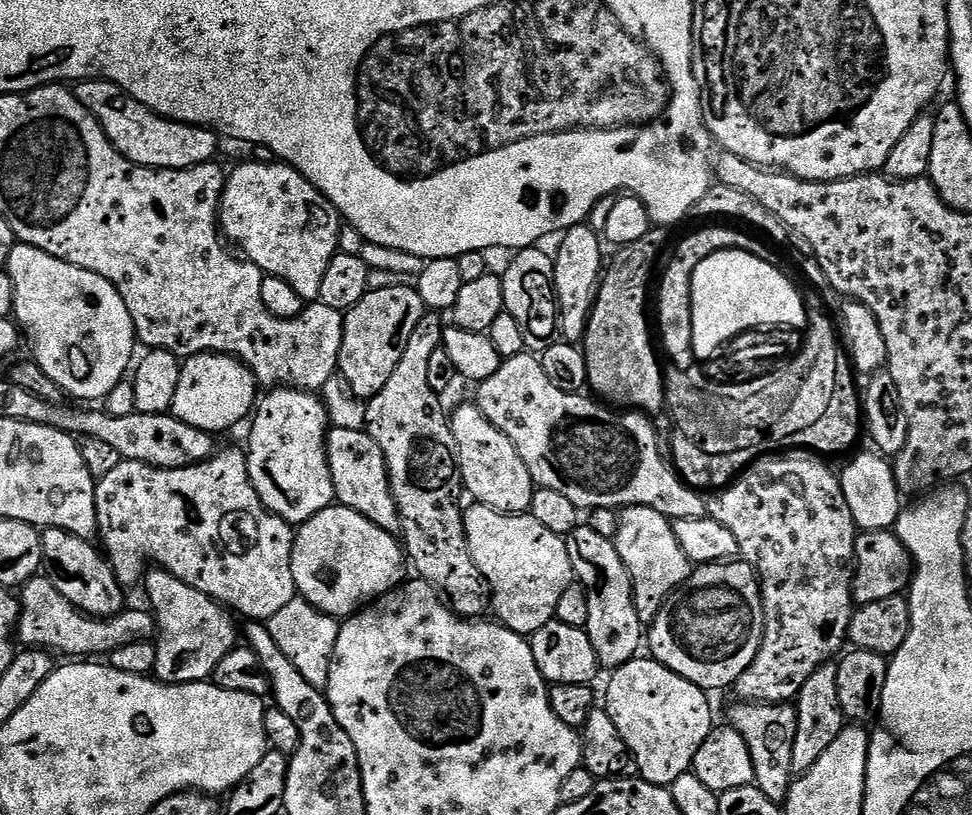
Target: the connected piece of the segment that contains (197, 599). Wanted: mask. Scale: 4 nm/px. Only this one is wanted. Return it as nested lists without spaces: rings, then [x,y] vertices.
[[[149,567],[144,573],[143,588],[152,603],[150,611],[156,617],[158,629],[154,640],[155,679],[164,684],[198,684],[215,677],[218,662],[238,644],[238,624],[236,628],[233,613],[165,568]]]

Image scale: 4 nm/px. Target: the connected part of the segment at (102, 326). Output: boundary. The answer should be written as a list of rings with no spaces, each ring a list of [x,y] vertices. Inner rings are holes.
[[[17,243],[14,250],[10,250],[10,258],[8,259],[7,274],[10,282],[14,282],[14,320],[17,325],[28,335],[28,340],[32,343],[31,359],[35,361],[46,375],[53,379],[54,382],[69,397],[77,396],[77,401],[88,402],[84,400],[103,401],[106,394],[110,394],[110,390],[114,390],[114,386],[118,386],[118,382],[125,379],[124,372],[133,363],[132,351],[138,348],[136,331],[134,330],[134,322],[130,318],[130,310],[126,310],[126,302],[122,302],[122,294],[118,294],[118,290],[110,282],[106,282],[106,278],[102,278],[98,274],[94,274],[90,270],[82,270],[78,266],[74,266],[70,262],[62,262],[58,258],[54,258],[50,254],[46,254],[42,250],[38,250],[29,244]]]

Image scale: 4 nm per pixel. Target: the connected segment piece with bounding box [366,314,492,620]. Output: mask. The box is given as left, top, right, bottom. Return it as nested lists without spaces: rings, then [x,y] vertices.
[[[426,314],[418,326],[414,326],[414,334],[410,334],[410,342],[406,342],[406,350],[402,350],[402,359],[398,366],[394,366],[394,374],[390,374],[390,382],[386,382],[378,395],[367,401],[366,431],[374,442],[378,442],[378,450],[382,450],[386,458],[388,481],[400,515],[402,547],[407,559],[416,563],[415,575],[436,588],[453,614],[466,620],[479,620],[489,615],[492,591],[490,582],[486,582],[482,570],[478,570],[478,566],[474,566],[474,558],[470,558],[470,546],[464,533],[464,513],[461,505],[456,505],[456,491],[461,491],[462,481],[456,463],[456,443],[450,416],[440,405],[441,397],[430,390],[430,374],[426,371],[430,366],[430,354],[441,347],[444,337],[445,325],[440,324],[439,319],[439,315]]]

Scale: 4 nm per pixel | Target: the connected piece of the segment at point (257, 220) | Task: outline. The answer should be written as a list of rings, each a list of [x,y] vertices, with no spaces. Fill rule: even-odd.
[[[283,162],[271,163],[240,164],[233,172],[227,173],[224,192],[220,195],[219,227],[240,239],[245,252],[243,255],[253,269],[260,271],[261,268],[261,273],[282,278],[282,282],[294,286],[294,294],[301,296],[305,302],[319,301],[322,274],[341,247],[342,217],[336,207],[302,173]]]

